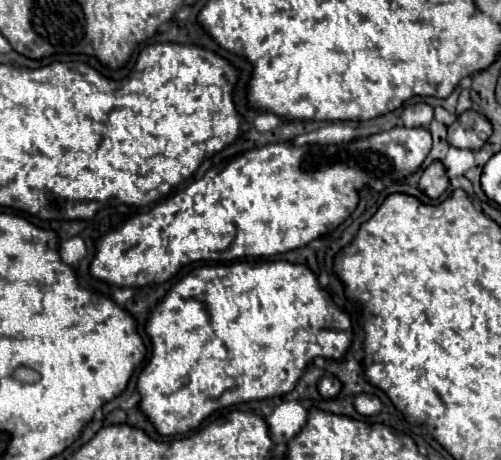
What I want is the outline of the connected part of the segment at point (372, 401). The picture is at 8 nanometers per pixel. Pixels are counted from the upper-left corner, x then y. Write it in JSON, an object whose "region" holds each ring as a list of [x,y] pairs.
{"region":[[[359,394],[355,398],[355,410],[361,416],[373,416],[381,410],[381,400],[377,396],[371,396],[371,394]]]}

